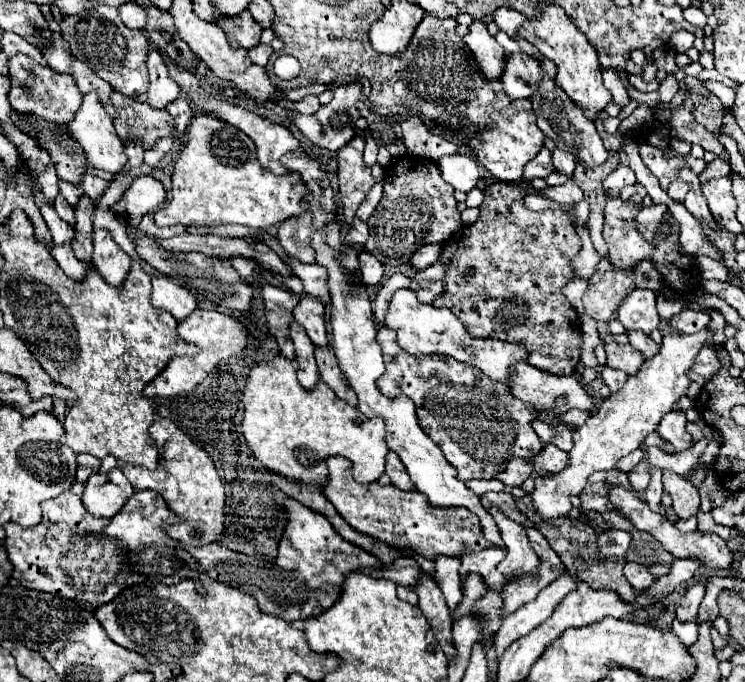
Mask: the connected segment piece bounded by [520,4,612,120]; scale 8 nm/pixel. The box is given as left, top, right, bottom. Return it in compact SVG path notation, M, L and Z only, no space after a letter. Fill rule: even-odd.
M540 4L540 16L530 18L520 28L520 36L532 42L548 60L552 60L558 68L556 72L556 84L578 104L588 112L588 118L596 118L598 112L604 110L606 104L612 102L610 92L602 84L602 74L598 66L596 50L588 44L584 34L576 30L576 26L568 20L566 12L560 6L554 4Z

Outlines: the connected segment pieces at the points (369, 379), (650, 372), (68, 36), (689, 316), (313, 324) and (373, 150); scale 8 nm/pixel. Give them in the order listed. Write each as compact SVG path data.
M310 180L304 182L308 188L308 204L310 210L314 214L312 220L312 248L316 250L316 264L324 266L328 270L328 290L330 290L330 302L332 302L332 312L330 312L330 326L332 326L332 340L334 340L334 352L338 358L338 364L344 372L344 376L348 378L350 386L354 388L354 392L358 394L358 408L360 412L364 412L368 418L376 416L382 418L386 424L386 444L390 450L394 450L400 460L404 462L412 484L416 486L418 492L422 492L432 506L464 506L470 512L474 512L480 518L480 526L484 532L484 538L492 544L490 548L486 548L484 552L470 552L466 550L461 557L462 564L459 570L460 576L464 578L464 574L470 572L478 572L484 582L488 582L488 586L492 586L492 594L486 594L480 602L476 602L476 606L472 608L474 614L484 614L484 622L490 622L488 630L484 630L486 638L488 634L492 634L492 630L498 630L500 626L500 596L498 592L504 586L504 576L497 570L498 564L506 557L507 549L502 542L500 536L500 528L496 526L492 514L488 514L484 510L484 506L480 504L478 494L474 494L462 480L456 478L456 470L454 466L450 466L442 454L440 448L436 448L436 444L424 434L424 430L418 426L416 420L416 410L414 410L414 402L410 398L388 398L384 396L378 386L376 386L376 378L384 374L384 360L382 360L382 352L380 346L376 342L376 324L372 320L372 302L370 296L366 292L366 286L360 280L352 280L352 274L348 274L340 262L336 260L336 250L330 248L326 244L326 230L328 230L328 222L332 222L336 218L336 212L328 212L322 208L320 204L320 192L324 192L322 184L318 180Z
M704 328L696 334L684 334L684 332L670 332L662 338L660 352L652 358L648 358L640 370L628 378L622 390L610 394L602 404L598 404L596 414L592 414L584 426L580 426L574 432L574 448L570 454L570 464L566 470L554 474L554 476L540 476L534 478L536 488L532 492L532 502L536 514L548 522L554 518L568 518L572 510L572 496L578 496L584 486L588 484L588 478L594 472L616 468L618 460L634 452L644 438L654 432L662 420L662 416L674 408L674 404L686 396L686 390L690 386L688 370L694 364L696 354L700 348L710 340L714 332L710 328Z
M98 6L82 16L64 16L60 22L60 32L64 40L70 44L72 54L80 58L90 70L94 70L100 78L110 82L114 90L134 98L148 90L148 38L142 30L128 30L120 22L116 8Z
M684 308L684 310L680 310L678 314L674 314L674 316L670 318L672 328L684 330L684 332L700 330L700 328L708 326L708 322L710 322L708 312L696 312L696 310L690 310L690 308Z
M302 298L294 308L294 320L302 324L316 346L326 346L326 318L324 318L324 304L316 298Z
M368 136L366 138L366 148L364 148L364 162L372 168L374 164L378 164L378 144L374 142L374 138L372 136Z

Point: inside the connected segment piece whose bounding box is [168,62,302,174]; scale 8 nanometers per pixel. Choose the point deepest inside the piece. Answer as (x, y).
(273, 140)

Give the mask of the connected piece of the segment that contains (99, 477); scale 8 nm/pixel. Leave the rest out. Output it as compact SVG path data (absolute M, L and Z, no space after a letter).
M114 468L108 474L92 474L84 484L82 504L94 518L110 518L134 494L124 474Z

